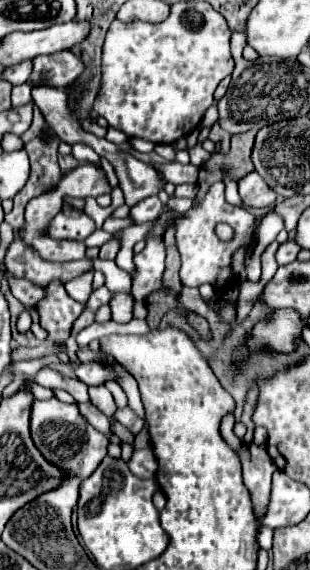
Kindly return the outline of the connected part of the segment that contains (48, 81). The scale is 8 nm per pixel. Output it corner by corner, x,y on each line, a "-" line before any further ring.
69,50
55,52
49,56
33,58
33,70
31,70
27,84
31,88
35,88
35,86
65,88
81,72
83,72
83,64
81,64
81,60
77,60
77,56
73,56

